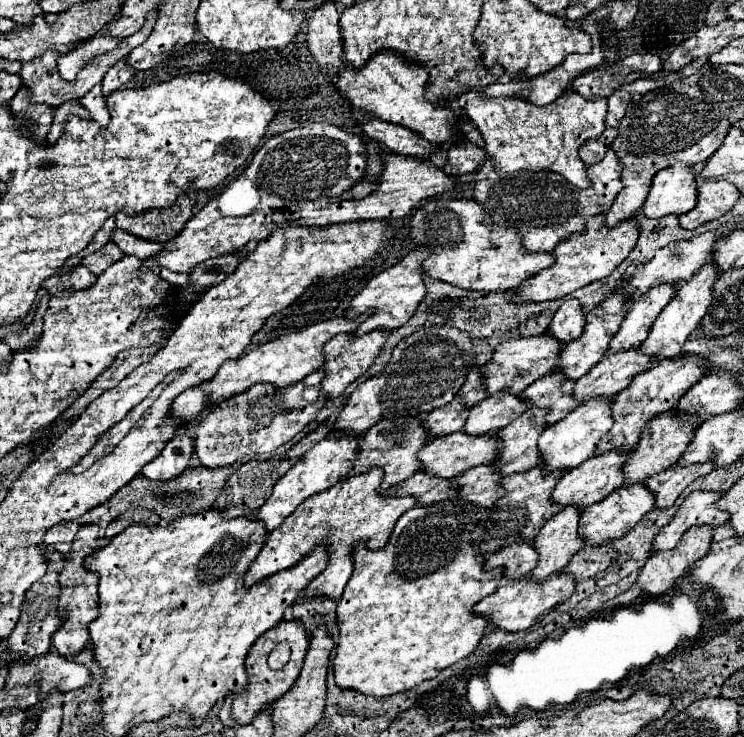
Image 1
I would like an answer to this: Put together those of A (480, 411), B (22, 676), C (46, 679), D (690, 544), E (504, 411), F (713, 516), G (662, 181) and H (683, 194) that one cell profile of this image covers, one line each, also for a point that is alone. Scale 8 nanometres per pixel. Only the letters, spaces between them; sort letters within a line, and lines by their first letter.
A E
B C
D
F
G H

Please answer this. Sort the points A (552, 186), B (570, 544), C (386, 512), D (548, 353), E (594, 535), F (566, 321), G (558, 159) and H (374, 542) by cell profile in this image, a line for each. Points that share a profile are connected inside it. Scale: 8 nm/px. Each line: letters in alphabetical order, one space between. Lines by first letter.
A
B
C H
D
E
F
G

